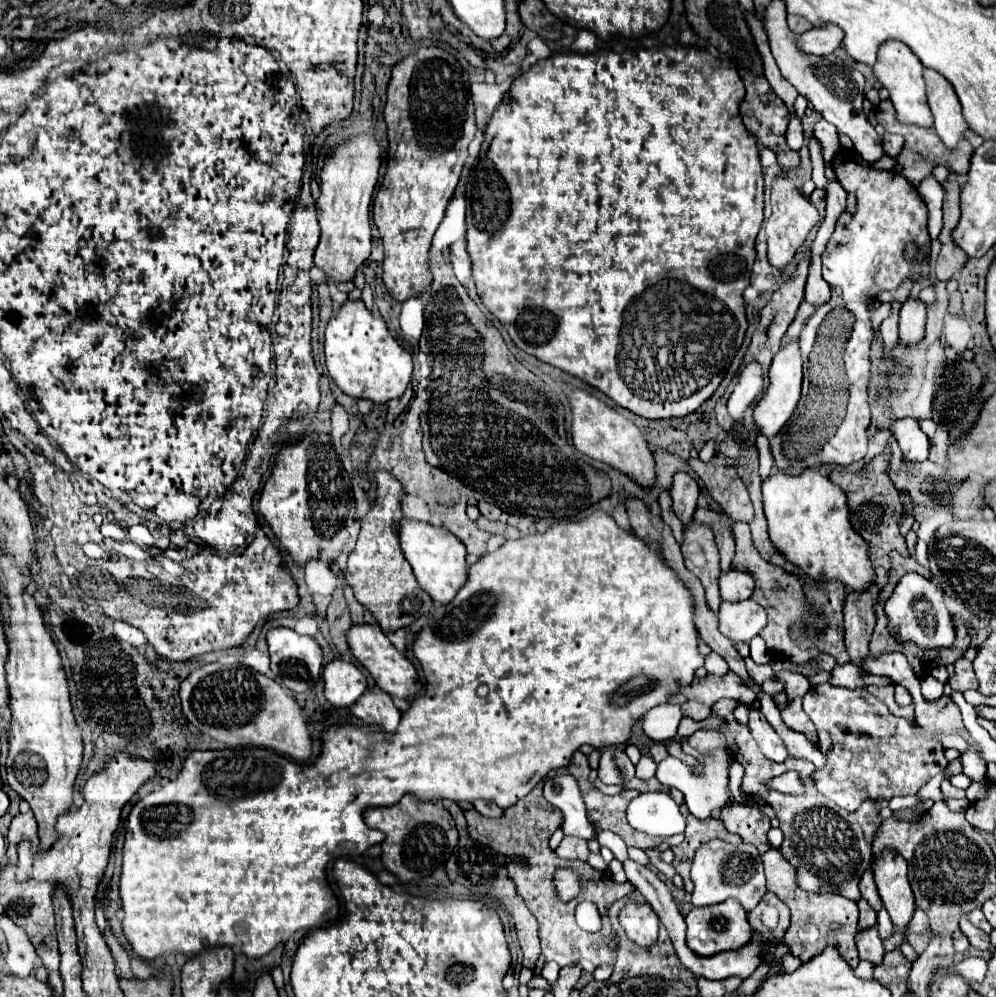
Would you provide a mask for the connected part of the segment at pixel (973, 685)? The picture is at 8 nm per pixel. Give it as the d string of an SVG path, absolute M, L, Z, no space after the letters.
M961 658L954 664L955 672L949 680L951 688L957 688L961 692L973 689L977 690L978 680L973 670L973 663L967 662L967 659Z

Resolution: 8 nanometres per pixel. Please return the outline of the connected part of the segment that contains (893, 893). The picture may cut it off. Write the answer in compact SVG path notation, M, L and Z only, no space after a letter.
M883 852L877 862L873 862L873 874L877 880L879 896L893 920L893 934L883 940L887 952L899 948L907 936L907 924L915 914L915 900L907 880L907 864L901 856L893 852Z

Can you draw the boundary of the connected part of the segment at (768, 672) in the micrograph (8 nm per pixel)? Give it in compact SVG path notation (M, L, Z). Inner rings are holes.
M745 658L745 666L747 666L749 676L751 676L755 682L765 682L765 680L771 680L771 678L775 676L769 664L765 664L765 666L757 666L751 658Z

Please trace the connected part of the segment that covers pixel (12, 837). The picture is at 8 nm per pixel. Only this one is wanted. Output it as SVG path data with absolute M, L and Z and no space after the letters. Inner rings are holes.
M25 812L25 814L17 814L9 826L9 846L7 846L7 860L9 864L17 862L17 844L21 840L31 840L33 848L39 846L39 836L37 836L37 820L33 816L33 812Z

